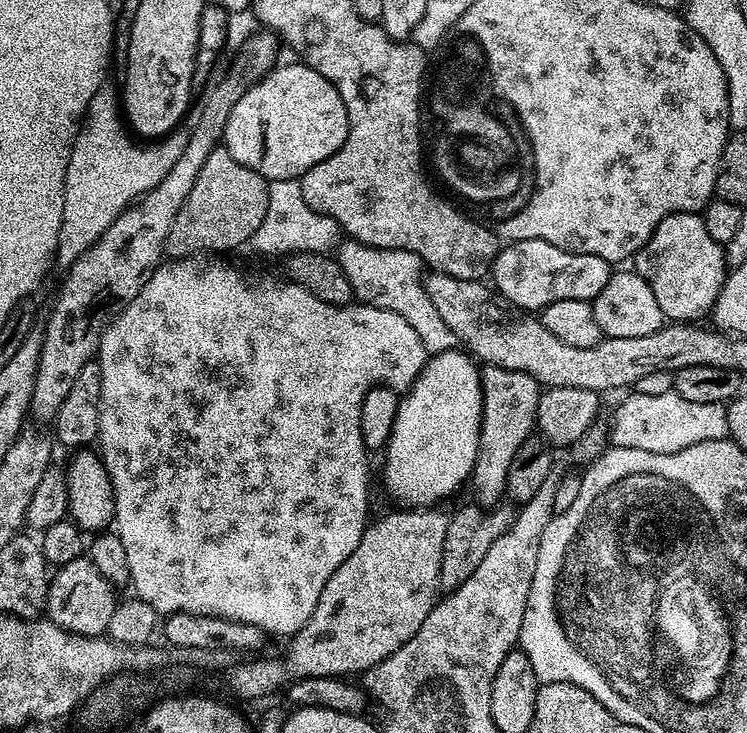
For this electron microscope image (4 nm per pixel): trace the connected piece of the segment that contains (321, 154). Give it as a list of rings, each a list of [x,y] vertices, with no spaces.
[[[307,63],[284,64],[273,67],[272,71],[256,83],[251,84],[234,102],[234,110],[226,118],[222,147],[242,166],[250,166],[258,175],[271,182],[274,180],[294,180],[304,175],[306,170],[318,166],[330,154],[334,154],[346,142],[348,115],[342,102],[342,94],[318,70],[309,68]]]

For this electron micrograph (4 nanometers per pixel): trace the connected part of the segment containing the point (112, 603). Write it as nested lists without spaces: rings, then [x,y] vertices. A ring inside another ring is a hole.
[[[81,555],[76,560],[66,562],[57,567],[51,573],[48,582],[48,593],[44,599],[44,612],[47,619],[51,620],[64,631],[74,632],[80,636],[99,636],[107,633],[110,626],[110,614],[114,614],[118,603],[118,596],[115,596],[114,586],[102,574],[98,574],[98,566],[88,561],[87,555]]]

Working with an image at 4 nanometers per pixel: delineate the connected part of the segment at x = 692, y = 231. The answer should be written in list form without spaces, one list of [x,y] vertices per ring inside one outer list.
[[[675,212],[673,216],[662,218],[662,222],[658,222],[658,230],[654,230],[652,237],[636,253],[634,263],[634,271],[647,282],[650,290],[654,290],[654,298],[658,306],[662,306],[662,314],[672,322],[696,322],[701,319],[699,316],[707,317],[716,304],[726,275],[723,247],[710,238],[703,215],[695,212]]]

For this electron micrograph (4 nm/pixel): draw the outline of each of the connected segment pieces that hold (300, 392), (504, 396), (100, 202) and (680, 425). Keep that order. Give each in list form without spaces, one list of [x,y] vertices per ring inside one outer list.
[[[172,258],[161,263],[160,267],[152,269],[152,275],[147,277],[144,285],[138,290],[134,302],[130,302],[126,307],[120,309],[105,328],[100,339],[100,350],[98,353],[98,363],[102,374],[102,394],[100,395],[100,409],[98,410],[98,455],[103,460],[106,470],[112,479],[112,489],[114,490],[114,502],[116,503],[116,519],[114,521],[114,531],[118,538],[122,538],[122,547],[126,550],[126,562],[130,566],[130,588],[133,588],[135,595],[142,602],[146,602],[157,614],[171,614],[174,612],[189,612],[190,614],[206,614],[207,616],[221,616],[227,620],[237,620],[238,622],[250,622],[254,626],[261,628],[265,634],[272,632],[276,636],[291,638],[295,632],[302,630],[314,614],[314,606],[318,606],[318,598],[334,570],[354,554],[354,546],[362,538],[364,529],[369,523],[368,516],[368,457],[370,452],[364,447],[362,434],[360,433],[360,411],[362,410],[362,398],[377,386],[395,386],[404,390],[419,378],[421,370],[424,369],[424,361],[428,359],[429,352],[422,346],[422,338],[402,318],[402,314],[394,314],[394,310],[382,310],[369,304],[353,302],[343,304],[336,308],[332,304],[322,302],[310,290],[302,286],[285,282],[283,279],[271,280],[268,276],[251,276],[248,272],[243,272],[240,268],[235,268],[232,264],[227,264],[227,259],[216,258],[213,264],[203,264],[200,258]]]
[[[487,365],[480,373],[482,386],[482,422],[480,449],[470,477],[471,499],[480,506],[494,506],[505,499],[506,474],[518,446],[533,435],[538,414],[542,386],[528,372],[506,370],[502,366]]]
[[[105,86],[90,98],[90,106],[84,111],[76,140],[72,143],[66,170],[62,226],[58,230],[54,261],[57,269],[66,270],[76,262],[90,246],[94,246],[96,239],[106,231],[110,222],[114,222],[114,218],[118,218],[118,214],[158,186],[158,182],[170,172],[170,166],[178,162],[182,150],[186,150],[188,132],[180,131],[173,130],[151,142],[141,142],[130,135],[122,119],[117,89],[115,92],[111,86]]]
[[[675,390],[664,394],[640,394],[633,391],[616,408],[610,424],[613,448],[650,450],[654,454],[670,454],[686,450],[698,442],[714,442],[728,436],[728,410],[724,404],[690,402]]]

